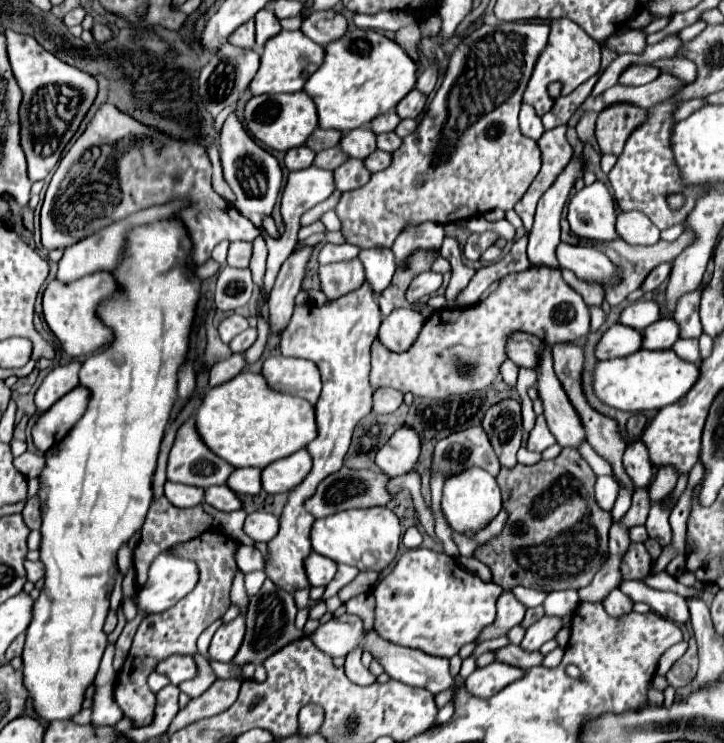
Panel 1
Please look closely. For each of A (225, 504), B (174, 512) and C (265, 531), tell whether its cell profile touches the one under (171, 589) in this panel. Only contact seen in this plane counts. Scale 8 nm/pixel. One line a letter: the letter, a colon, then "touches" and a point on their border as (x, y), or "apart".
A: apart
B: touches (149, 568)
C: apart

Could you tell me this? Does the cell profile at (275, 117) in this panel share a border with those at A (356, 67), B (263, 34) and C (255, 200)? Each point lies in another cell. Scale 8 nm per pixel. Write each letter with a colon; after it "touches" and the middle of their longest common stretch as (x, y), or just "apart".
A: touches (315, 106)
B: apart
C: touches (256, 139)

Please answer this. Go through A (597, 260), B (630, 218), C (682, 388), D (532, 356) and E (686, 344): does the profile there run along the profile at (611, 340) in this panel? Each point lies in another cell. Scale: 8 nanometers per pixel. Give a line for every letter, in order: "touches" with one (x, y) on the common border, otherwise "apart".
A: apart
B: apart
C: touches (621, 357)
D: apart
E: apart

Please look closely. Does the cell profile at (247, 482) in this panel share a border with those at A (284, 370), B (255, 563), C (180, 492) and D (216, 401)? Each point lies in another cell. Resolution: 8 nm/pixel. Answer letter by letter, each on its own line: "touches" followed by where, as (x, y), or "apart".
A: apart
B: apart
C: apart
D: touches (249, 466)

